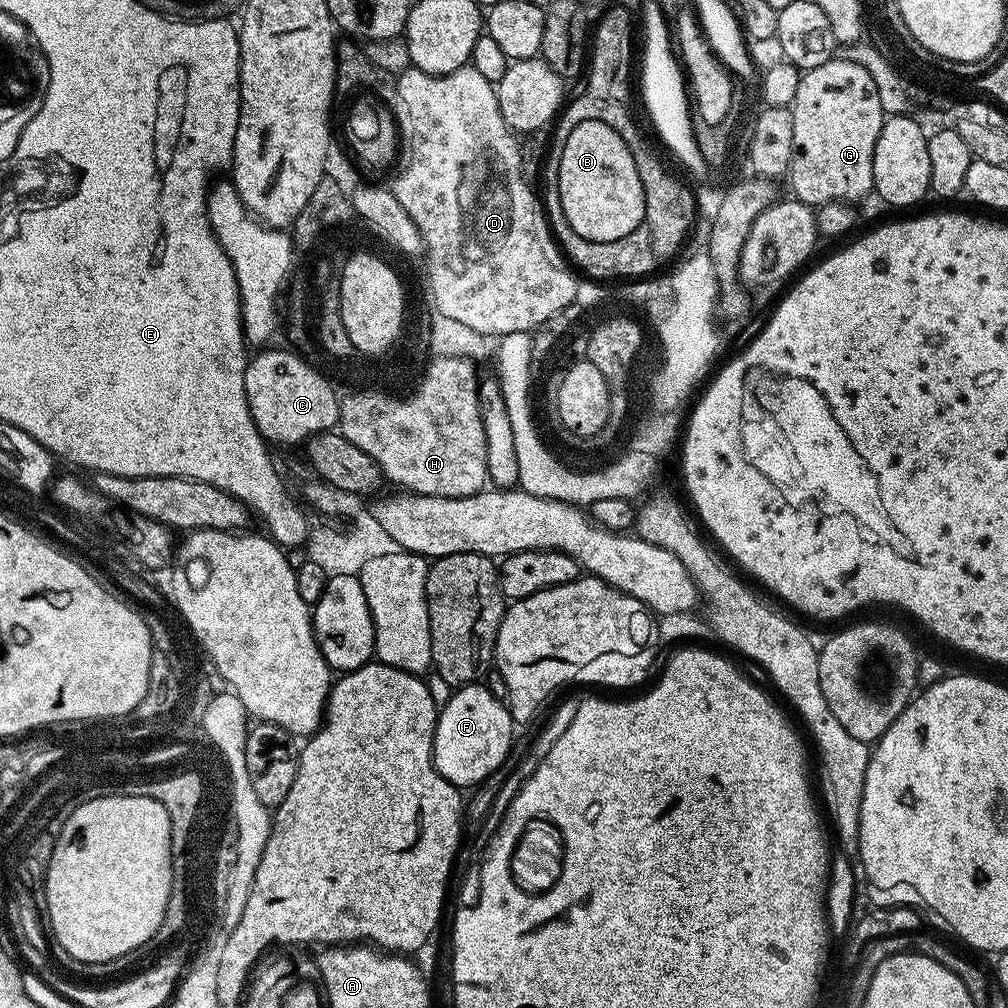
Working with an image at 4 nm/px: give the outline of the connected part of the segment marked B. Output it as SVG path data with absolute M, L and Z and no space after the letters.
M587 120L574 126L574 130L570 130L570 138L566 138L566 147L562 150L562 162L554 173L558 176L558 194L562 198L566 222L574 226L576 237L592 239L594 242L611 242L625 238L626 234L645 223L642 178L638 178L638 170L626 142L610 126L606 126L606 122Z

